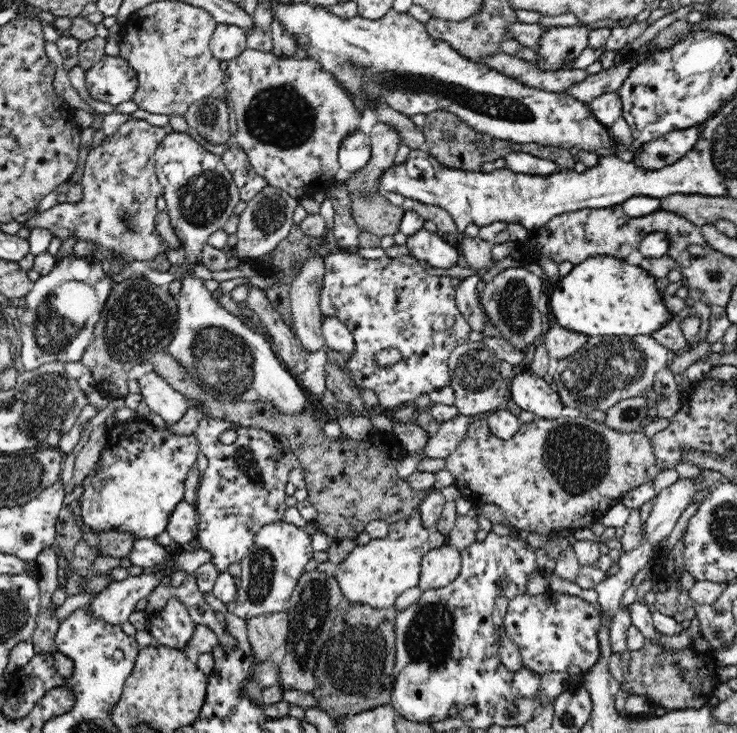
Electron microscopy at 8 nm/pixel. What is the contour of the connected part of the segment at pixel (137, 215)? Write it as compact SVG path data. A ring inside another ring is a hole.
M132 119L125 121L118 130L106 136L102 143L91 149L84 164L84 172L80 179L82 184L82 200L77 202L56 203L54 206L40 211L37 216L30 218L24 224L28 228L42 227L50 230L54 237L63 243L69 238L78 241L88 241L96 245L99 252L110 251L110 260L105 261L108 273L118 274L134 260L154 260L158 255L166 256L170 248L156 231L154 218L158 214L157 198L162 194L162 187L155 171L154 153L160 142L167 135L160 126L154 126L145 119Z

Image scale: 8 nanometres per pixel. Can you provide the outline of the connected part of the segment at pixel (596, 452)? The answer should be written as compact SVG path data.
M584 414L579 415L577 418L570 418L570 416L560 416L554 419L537 418L533 422L521 422L520 429L516 432L516 435L509 440L502 440L493 436L488 429L486 420L478 420L473 422L468 428L468 436L466 440L453 450L452 454L447 457L446 462L447 470L452 473L454 477L455 485L461 490L462 496L466 500L469 500L474 505L484 505L488 503L497 504L504 511L505 523L516 527L521 533L538 532L542 535L550 534L550 531L560 530L566 531L567 529L574 529L577 531L580 528L590 527L592 522L600 520L604 516L604 512L610 508L610 506L617 503L620 500L624 492L640 486L640 484L646 484L654 479L659 473L658 466L656 465L656 456L652 449L651 438L648 438L644 433L640 432L621 432L616 431L602 422L594 422L590 420Z

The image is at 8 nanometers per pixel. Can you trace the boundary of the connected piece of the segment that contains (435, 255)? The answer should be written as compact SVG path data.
M424 227L406 238L405 245L410 255L418 260L425 260L430 267L450 268L456 265L458 252L456 245L438 231L430 231Z

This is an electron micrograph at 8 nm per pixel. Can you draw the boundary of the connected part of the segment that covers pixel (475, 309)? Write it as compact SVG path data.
M479 270L478 275L473 274L464 277L459 282L455 292L457 307L466 317L472 330L475 330L476 332L483 332L484 327L489 322L489 318L481 306L481 295L476 291L476 284L478 284L479 281L478 276L483 275L485 272L486 270Z

